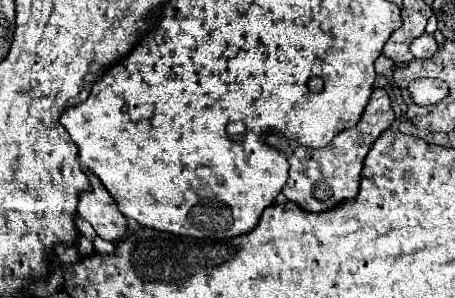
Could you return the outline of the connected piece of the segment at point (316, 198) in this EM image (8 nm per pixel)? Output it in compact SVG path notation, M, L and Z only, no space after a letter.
M376 89L364 109L362 119L352 129L336 135L336 139L334 139L334 143L330 143L330 147L308 149L308 147L302 147L296 141L290 141L282 135L268 135L266 137L268 145L282 151L290 163L290 177L288 177L286 187L282 189L286 199L310 213L330 211L336 205L340 205L342 201L354 199L358 195L360 171L364 165L364 157L370 151L372 143L380 137L380 133L392 125L392 121L394 121L394 111L390 107L388 93L384 89Z

